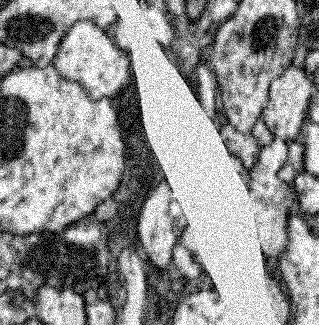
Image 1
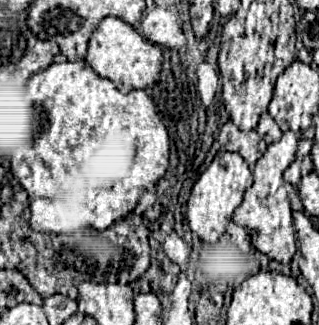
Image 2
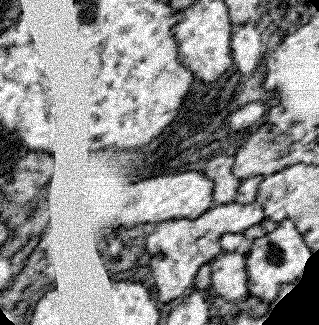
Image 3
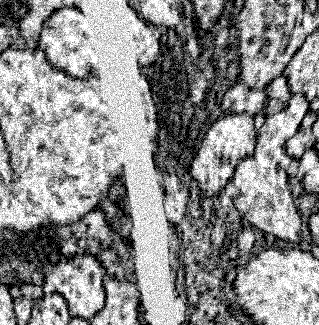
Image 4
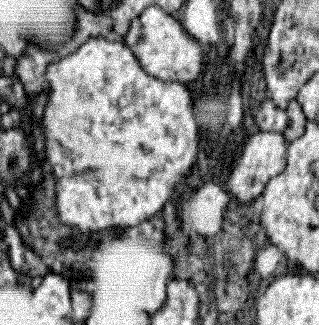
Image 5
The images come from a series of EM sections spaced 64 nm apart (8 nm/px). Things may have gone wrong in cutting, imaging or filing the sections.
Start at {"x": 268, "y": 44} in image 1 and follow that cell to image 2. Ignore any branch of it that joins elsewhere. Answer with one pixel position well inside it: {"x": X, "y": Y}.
{"x": 257, "y": 45}

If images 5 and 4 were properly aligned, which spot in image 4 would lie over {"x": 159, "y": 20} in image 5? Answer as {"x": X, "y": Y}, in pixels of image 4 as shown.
{"x": 75, "y": 19}

